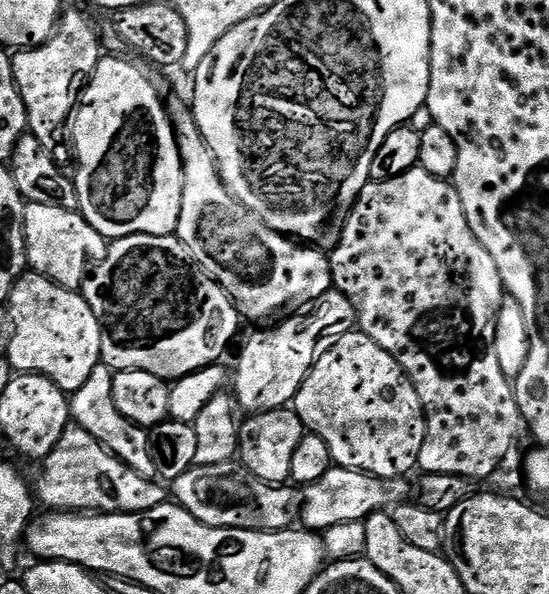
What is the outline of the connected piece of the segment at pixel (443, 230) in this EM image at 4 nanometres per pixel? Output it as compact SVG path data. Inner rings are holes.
M419 166L412 168L406 174L398 174L398 178L372 180L364 187L360 197L356 199L356 205L343 221L335 244L336 249L330 252L332 288L353 300L356 305L359 331L365 332L374 342L378 342L378 346L382 346L382 350L386 350L386 354L390 354L396 359L398 366L402 366L424 407L426 438L422 442L419 467L424 468L425 473L465 476L467 480L473 482L494 475L499 470L500 463L511 454L512 447L520 436L520 428L522 432L522 421L513 381L508 380L506 374L502 374L498 354L494 351L496 319L506 293L502 274L498 274L498 266L494 266L494 258L490 258L490 250L486 250L486 246L482 246L482 242L474 238L474 230L470 230L470 222L466 222L466 210L462 210L462 198L458 198L455 184L438 178Z

